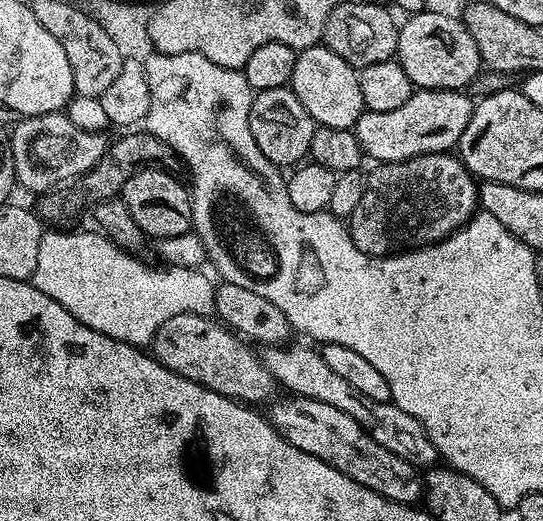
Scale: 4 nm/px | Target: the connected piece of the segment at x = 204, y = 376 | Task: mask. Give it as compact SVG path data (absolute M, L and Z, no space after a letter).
M175 314L175 318L167 318L155 334L151 354L167 366L167 370L215 390L215 394L229 396L242 404L261 406L274 399L273 391L278 391L279 385L267 370L264 359L248 347L252 348L233 329L216 319L199 314Z

